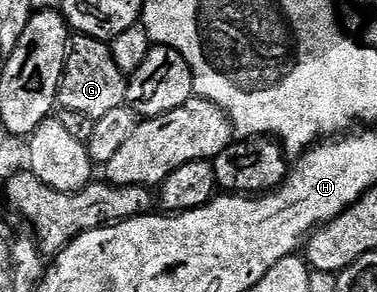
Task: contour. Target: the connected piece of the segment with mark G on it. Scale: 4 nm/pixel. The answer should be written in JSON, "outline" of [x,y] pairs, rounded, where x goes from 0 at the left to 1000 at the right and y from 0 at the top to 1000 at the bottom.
{"outline":[[[204,113],[183,123],[164,274],[154,295],[154,353],[172,377],[223,387],[244,411],[276,401],[276,387],[297,387],[297,373],[334,353],[337,281],[337,247],[308,223],[284,137]]]}

